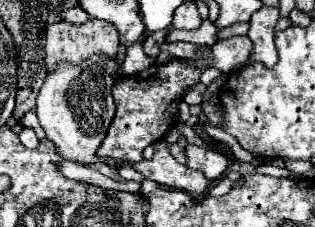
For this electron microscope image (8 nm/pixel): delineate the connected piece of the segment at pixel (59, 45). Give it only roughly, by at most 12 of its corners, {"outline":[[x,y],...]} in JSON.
{"outline":[[108,21],[52,23],[46,69],[82,63],[92,53],[114,57],[118,31]]}

